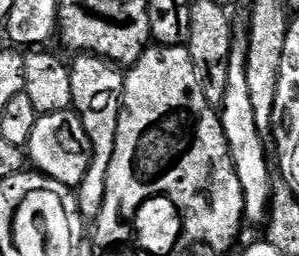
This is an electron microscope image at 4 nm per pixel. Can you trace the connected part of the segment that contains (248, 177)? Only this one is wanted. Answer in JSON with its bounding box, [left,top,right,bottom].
[218,23,274,223]

